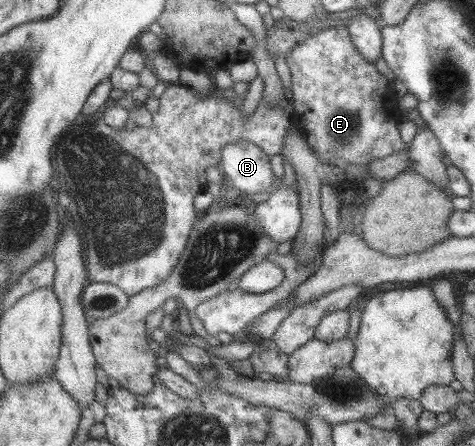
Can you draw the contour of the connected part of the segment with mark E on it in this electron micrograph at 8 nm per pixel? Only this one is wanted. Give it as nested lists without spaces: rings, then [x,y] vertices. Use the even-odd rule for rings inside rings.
[[[345,26],[331,27],[315,33],[315,36],[309,36],[309,38],[303,41],[301,45],[294,47],[286,55],[285,59],[286,64],[290,69],[292,92],[292,99],[290,101],[290,105],[292,106],[291,122],[293,123],[293,127],[303,134],[308,145],[312,146],[313,149],[317,151],[317,155],[319,155],[317,159],[323,161],[323,163],[345,167],[347,164],[368,164],[371,160],[385,157],[391,152],[396,152],[397,150],[408,151],[408,144],[404,143],[401,138],[399,138],[399,132],[397,130],[397,124],[399,124],[405,117],[404,112],[397,106],[398,99],[396,98],[396,93],[392,87],[392,82],[386,77],[383,77],[383,75],[376,70],[374,64],[367,63],[367,61],[361,57],[361,54],[357,51],[357,48],[352,44]]]

